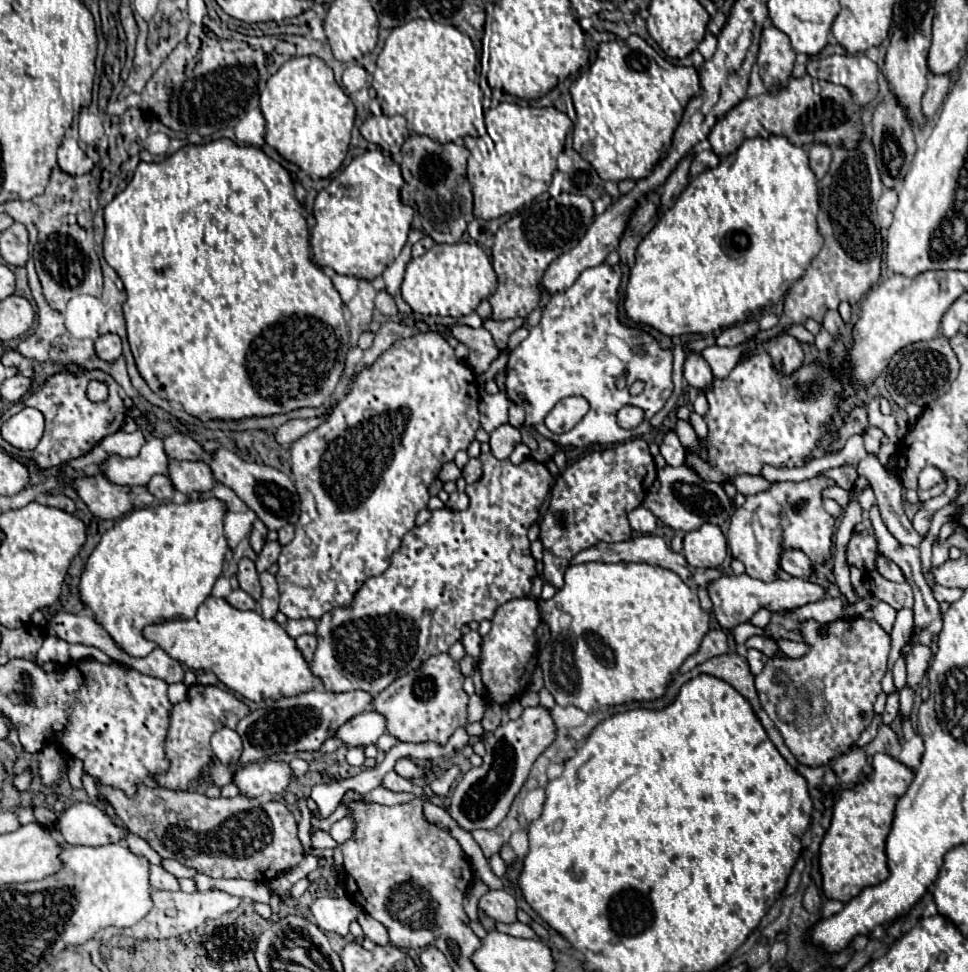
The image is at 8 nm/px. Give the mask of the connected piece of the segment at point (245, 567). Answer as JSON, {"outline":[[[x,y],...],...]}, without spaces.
{"outline":[[[243,559],[243,561],[239,563],[237,579],[239,579],[239,587],[241,587],[245,593],[249,593],[255,601],[259,601],[259,597],[261,597],[261,585],[259,585],[259,573],[257,573],[253,561]]]}

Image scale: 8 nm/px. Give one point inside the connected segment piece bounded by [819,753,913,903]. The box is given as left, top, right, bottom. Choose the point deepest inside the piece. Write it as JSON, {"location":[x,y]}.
{"location":[852,857]}

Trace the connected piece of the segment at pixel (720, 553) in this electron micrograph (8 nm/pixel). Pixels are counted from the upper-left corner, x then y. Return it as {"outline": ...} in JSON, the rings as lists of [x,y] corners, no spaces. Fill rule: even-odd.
{"outline":[[[701,525],[683,539],[683,555],[693,567],[717,569],[727,557],[727,541],[717,525]]]}

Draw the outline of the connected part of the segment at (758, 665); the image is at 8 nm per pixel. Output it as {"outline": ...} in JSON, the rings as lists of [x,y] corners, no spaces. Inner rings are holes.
{"outline":[[[749,649],[747,651],[747,661],[749,661],[751,673],[753,675],[759,675],[761,669],[763,669],[763,665],[765,665],[765,661],[767,661],[767,657],[761,651],[757,651],[757,649]]]}

